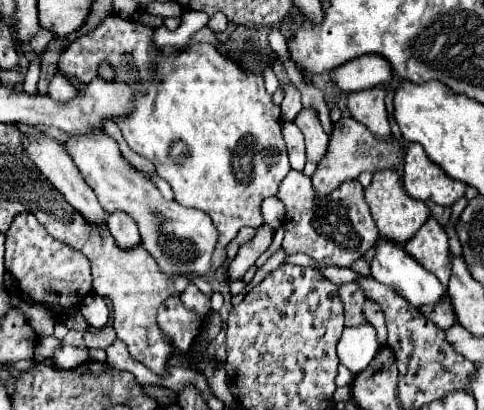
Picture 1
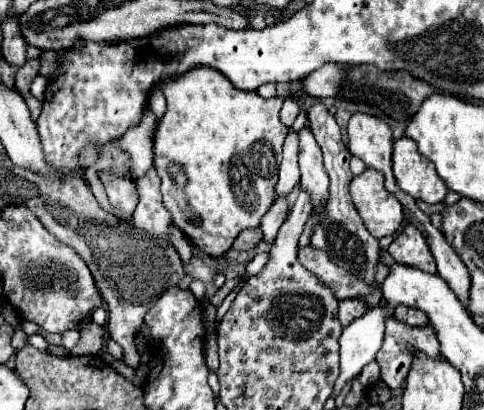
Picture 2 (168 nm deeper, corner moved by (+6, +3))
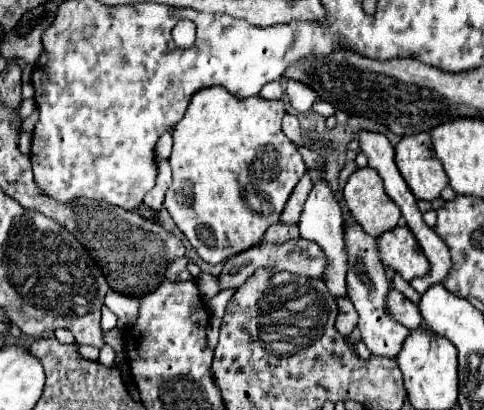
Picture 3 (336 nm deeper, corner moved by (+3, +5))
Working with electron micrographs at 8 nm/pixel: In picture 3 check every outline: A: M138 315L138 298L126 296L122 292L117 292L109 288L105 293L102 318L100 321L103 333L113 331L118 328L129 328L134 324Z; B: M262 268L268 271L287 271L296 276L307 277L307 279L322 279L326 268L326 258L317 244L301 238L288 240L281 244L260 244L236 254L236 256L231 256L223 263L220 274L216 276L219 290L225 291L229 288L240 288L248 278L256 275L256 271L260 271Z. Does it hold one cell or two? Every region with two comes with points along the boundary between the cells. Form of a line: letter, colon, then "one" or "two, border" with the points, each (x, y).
A: two, border (104, 306), (106, 305), (117, 317), (119, 327)
B: one

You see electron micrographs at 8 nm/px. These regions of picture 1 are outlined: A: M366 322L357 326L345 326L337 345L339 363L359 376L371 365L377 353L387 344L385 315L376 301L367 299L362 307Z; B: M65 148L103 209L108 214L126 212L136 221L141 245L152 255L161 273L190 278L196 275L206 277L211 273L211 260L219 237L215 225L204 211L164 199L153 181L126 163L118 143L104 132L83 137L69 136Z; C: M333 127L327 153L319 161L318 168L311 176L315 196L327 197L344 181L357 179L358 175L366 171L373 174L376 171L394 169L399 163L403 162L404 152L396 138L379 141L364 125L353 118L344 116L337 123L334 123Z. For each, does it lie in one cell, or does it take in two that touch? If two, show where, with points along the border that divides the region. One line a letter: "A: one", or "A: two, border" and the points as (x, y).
A: two, border (366, 322), (368, 321), (373, 326), (378, 338), (385, 345)
B: one
C: one

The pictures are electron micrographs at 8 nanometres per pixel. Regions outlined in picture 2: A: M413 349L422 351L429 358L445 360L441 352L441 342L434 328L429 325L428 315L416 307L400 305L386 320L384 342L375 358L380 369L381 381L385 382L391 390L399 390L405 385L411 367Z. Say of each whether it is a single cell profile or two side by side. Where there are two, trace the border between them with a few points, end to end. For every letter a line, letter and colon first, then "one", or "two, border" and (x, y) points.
A: two, border (392, 314), (396, 320), (406, 325), (428, 325)

